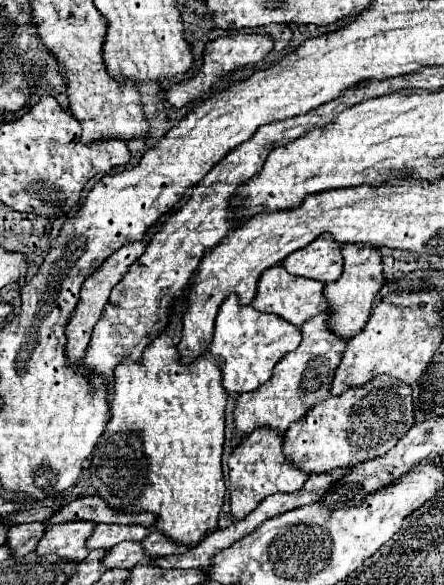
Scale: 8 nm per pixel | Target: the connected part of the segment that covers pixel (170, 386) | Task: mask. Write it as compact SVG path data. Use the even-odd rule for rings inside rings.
M188 287L184 289L184 293L174 301L172 305L172 313L170 313L170 319L168 319L168 325L166 329L162 331L162 335L158 335L142 353L142 359L140 361L130 361L130 359L124 359L120 361L120 365L116 365L114 369L114 401L112 401L112 417L104 429L104 433L100 435L94 451L92 451L92 459L90 459L90 479L92 479L92 485L98 489L98 495L102 499L106 499L106 503L112 507L112 509L120 509L124 513L140 513L140 511L150 511L154 515L158 515L158 521L154 523L154 529L166 533L168 537L172 537L174 541L178 543L186 543L186 545L196 545L202 535L208 531L208 527L216 529L218 525L218 513L222 509L222 503L224 503L224 495L226 495L226 485L224 485L224 475L222 475L222 445L224 445L224 411L226 411L226 399L228 399L228 393L224 391L222 387L222 359L212 355L212 353L204 353L200 357L196 357L192 363L184 365L182 359L180 359L180 353L178 353L178 343L182 339L182 315L186 311L186 303L188 303Z

